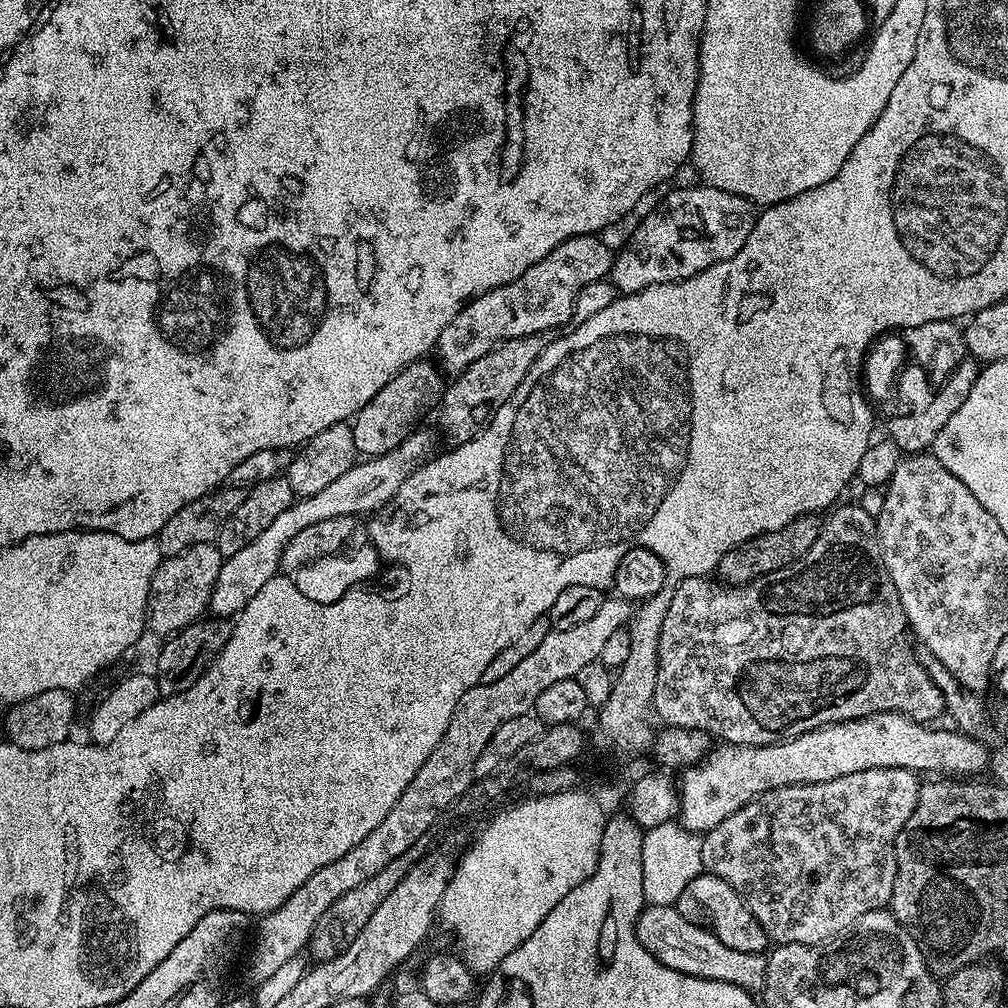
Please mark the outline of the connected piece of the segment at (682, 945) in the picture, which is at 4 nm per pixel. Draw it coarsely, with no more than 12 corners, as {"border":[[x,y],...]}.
{"border":[[648,904],[636,937],[687,976],[764,987],[767,955],[730,950],[674,906]]}

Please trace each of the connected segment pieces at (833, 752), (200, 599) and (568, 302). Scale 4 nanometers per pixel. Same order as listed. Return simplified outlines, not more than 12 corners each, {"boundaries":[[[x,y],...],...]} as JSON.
{"boundaries":[[[871,712],[779,744],[717,743],[678,776],[709,832],[755,796],[862,770],[972,778],[959,730]],[[215,543],[163,557],[144,612],[167,638],[211,605]],[[596,234],[473,296],[436,340],[459,374],[503,340],[571,321],[612,271]]]}

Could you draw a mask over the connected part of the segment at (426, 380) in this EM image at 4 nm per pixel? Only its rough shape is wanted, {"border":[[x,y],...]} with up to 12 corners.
{"border":[[405,366],[356,413],[361,457],[394,450],[444,395],[441,369]]}

